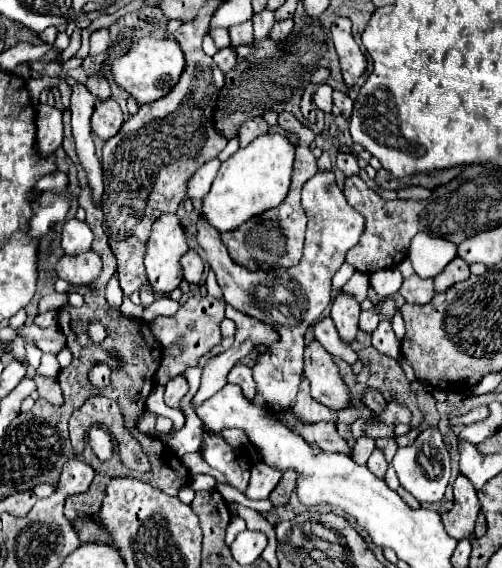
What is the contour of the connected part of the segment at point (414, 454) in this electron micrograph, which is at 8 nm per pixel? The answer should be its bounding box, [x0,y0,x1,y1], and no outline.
[392,426,450,502]

